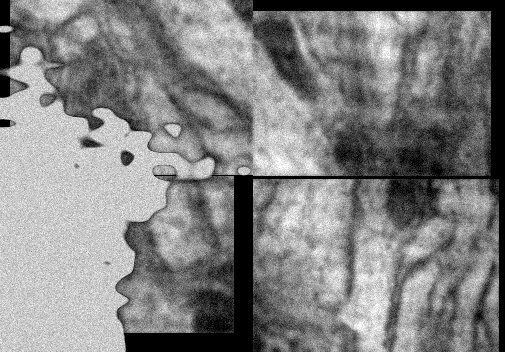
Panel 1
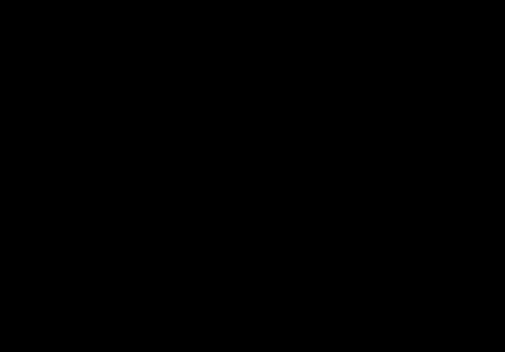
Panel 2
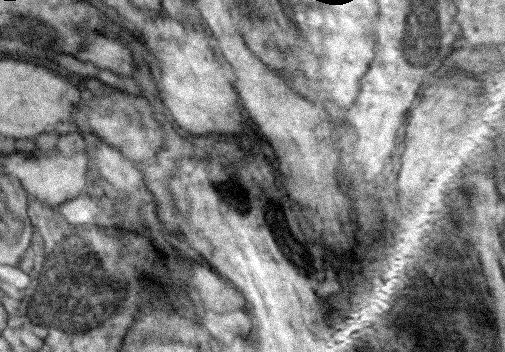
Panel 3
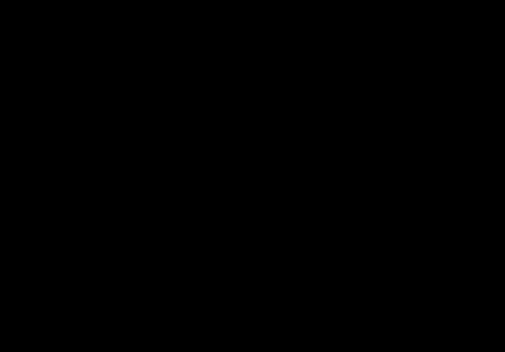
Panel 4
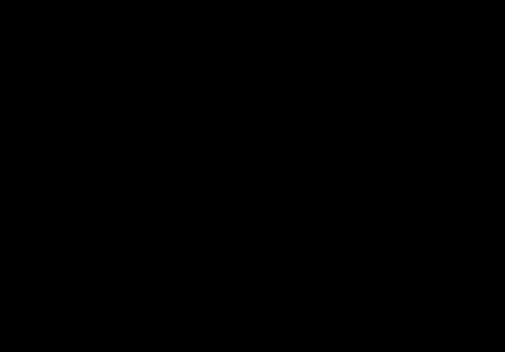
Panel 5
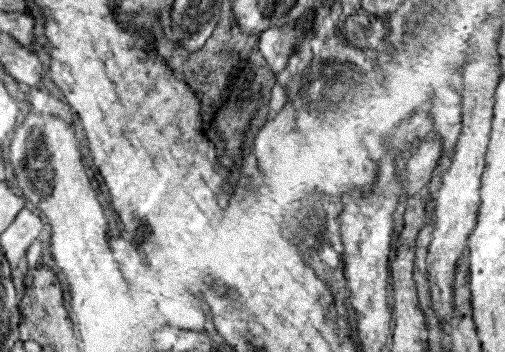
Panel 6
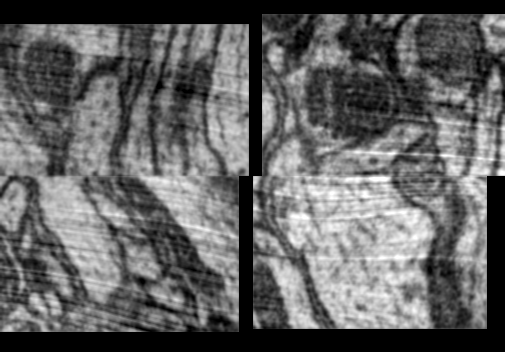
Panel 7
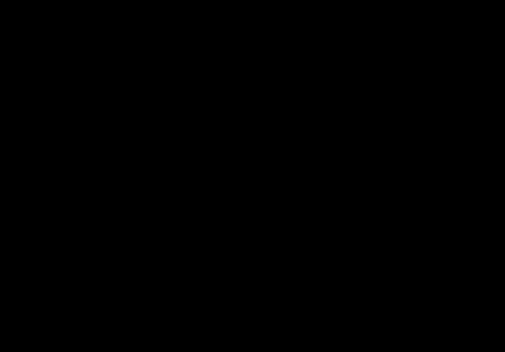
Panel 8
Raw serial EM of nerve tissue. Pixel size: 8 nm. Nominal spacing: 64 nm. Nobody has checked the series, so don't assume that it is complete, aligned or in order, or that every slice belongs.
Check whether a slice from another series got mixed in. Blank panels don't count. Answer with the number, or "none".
none

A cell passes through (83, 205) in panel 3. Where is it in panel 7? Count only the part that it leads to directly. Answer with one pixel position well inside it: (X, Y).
(8, 212)

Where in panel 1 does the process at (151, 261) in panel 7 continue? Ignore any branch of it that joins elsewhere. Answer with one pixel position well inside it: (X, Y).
(224, 147)

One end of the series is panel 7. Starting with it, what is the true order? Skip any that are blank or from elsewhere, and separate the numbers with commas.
7, 6, 1, 3

